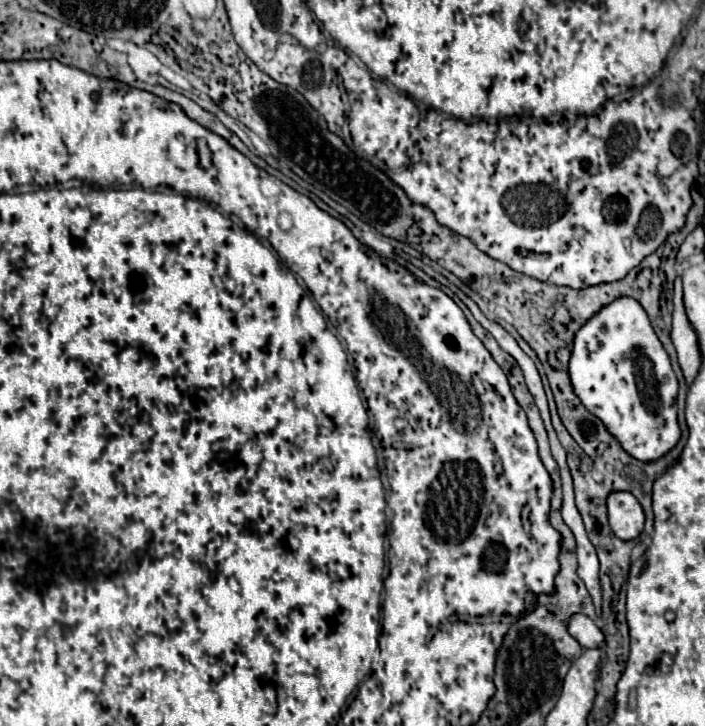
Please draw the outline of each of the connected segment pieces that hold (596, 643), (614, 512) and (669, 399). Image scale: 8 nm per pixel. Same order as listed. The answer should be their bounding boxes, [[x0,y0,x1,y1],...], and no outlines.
[[568,614,604,648],[606,492,644,540],[568,298,680,460]]

